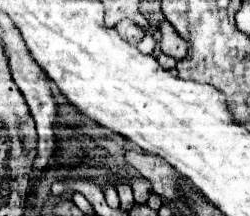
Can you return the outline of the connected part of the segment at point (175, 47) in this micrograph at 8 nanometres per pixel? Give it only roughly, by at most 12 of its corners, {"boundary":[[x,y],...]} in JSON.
{"boundary":[[165,21],[161,51],[175,59],[187,55],[187,43]]}

